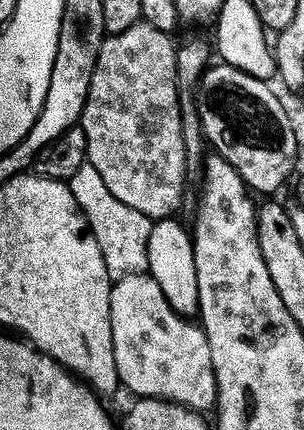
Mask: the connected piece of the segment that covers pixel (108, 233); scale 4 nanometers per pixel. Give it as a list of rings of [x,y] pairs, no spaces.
[[[88,163],[79,167],[79,171],[71,175],[67,184],[71,195],[75,195],[75,203],[79,203],[89,232],[99,243],[99,251],[103,251],[103,259],[110,278],[116,279],[128,273],[146,272],[149,268],[147,243],[149,232],[153,230],[153,221],[135,211],[135,207],[119,203],[119,199],[115,199],[115,195],[111,195],[111,191],[107,189],[107,183],[103,183],[99,171],[95,171],[95,167],[91,167]]]

